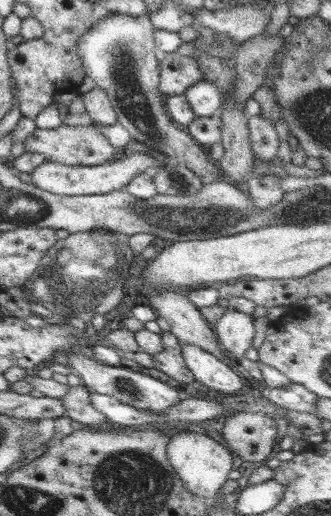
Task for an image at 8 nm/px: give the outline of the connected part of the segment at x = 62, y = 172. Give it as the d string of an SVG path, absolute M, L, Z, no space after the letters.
M131 153L114 163L104 162L101 165L90 167L63 166L53 162L44 162L31 173L30 183L53 195L103 195L115 190L122 190L133 177L144 172L155 173L159 167L161 166L158 166L158 162L153 157L143 153Z

